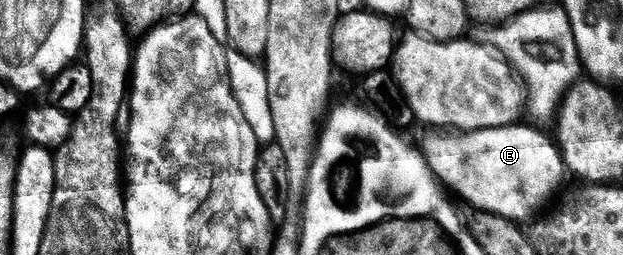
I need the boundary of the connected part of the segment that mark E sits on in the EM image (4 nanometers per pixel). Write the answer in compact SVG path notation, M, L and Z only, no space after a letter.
M487 128L477 132L432 134L422 143L424 160L445 189L457 192L473 209L525 222L556 191L566 177L564 157L555 143L532 128Z

